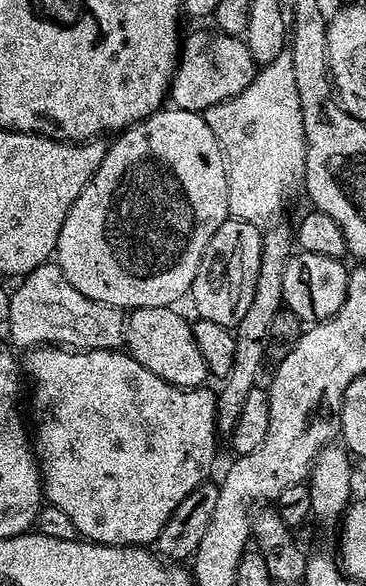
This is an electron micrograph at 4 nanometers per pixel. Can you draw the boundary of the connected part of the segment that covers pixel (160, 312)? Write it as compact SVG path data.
M139 306L131 311L124 322L123 345L142 368L154 372L162 380L172 386L200 388L210 378L210 371L202 352L198 352L198 344L192 335L192 322L184 319L172 306Z

